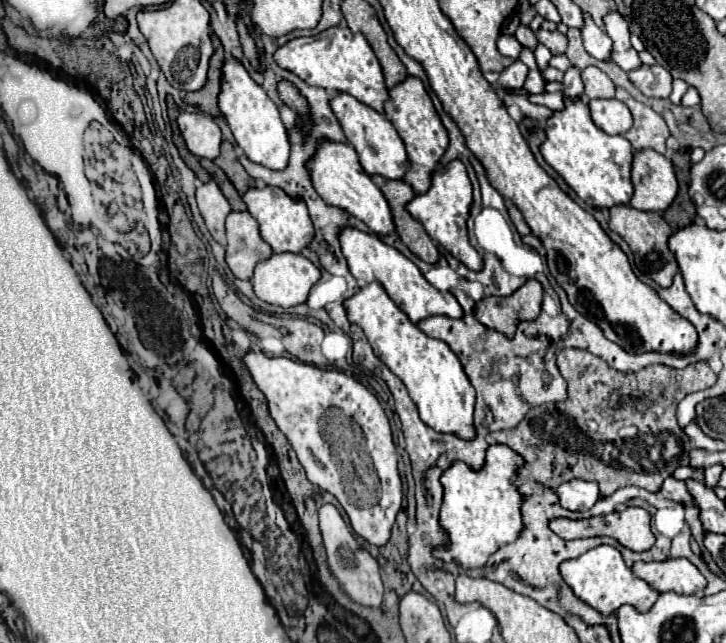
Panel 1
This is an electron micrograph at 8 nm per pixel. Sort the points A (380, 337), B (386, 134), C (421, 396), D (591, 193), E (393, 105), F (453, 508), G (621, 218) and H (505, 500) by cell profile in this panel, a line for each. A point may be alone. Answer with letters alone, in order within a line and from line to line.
A C
B
D
E
F H
G

